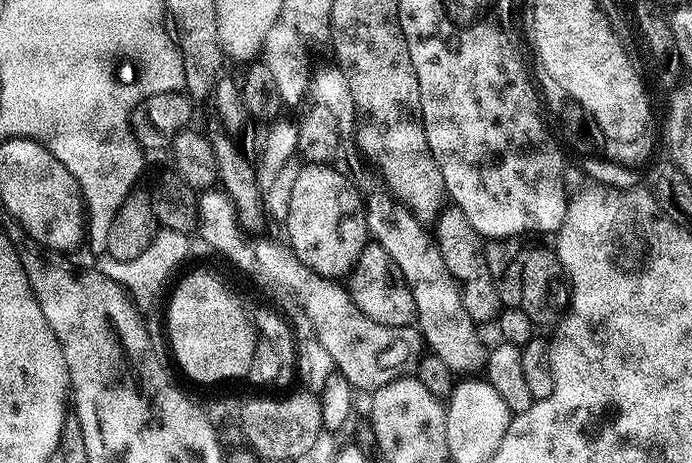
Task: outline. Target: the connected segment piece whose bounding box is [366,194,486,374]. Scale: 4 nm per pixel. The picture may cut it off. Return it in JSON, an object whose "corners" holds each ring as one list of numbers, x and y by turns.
{"corners":[[383,194,377,200,368,200,366,215,371,239,390,254,390,258,398,266,406,286,410,286,410,294,414,294,416,307,416,324,420,335,424,337,427,351,431,355,442,358,446,366,450,366,453,374,476,374,483,369,486,355,486,344,480,341,478,326,466,314,466,306,462,306,460,285,446,270,442,262,440,247,435,239,426,234,427,229,409,212,404,204,397,202,391,195]]}

